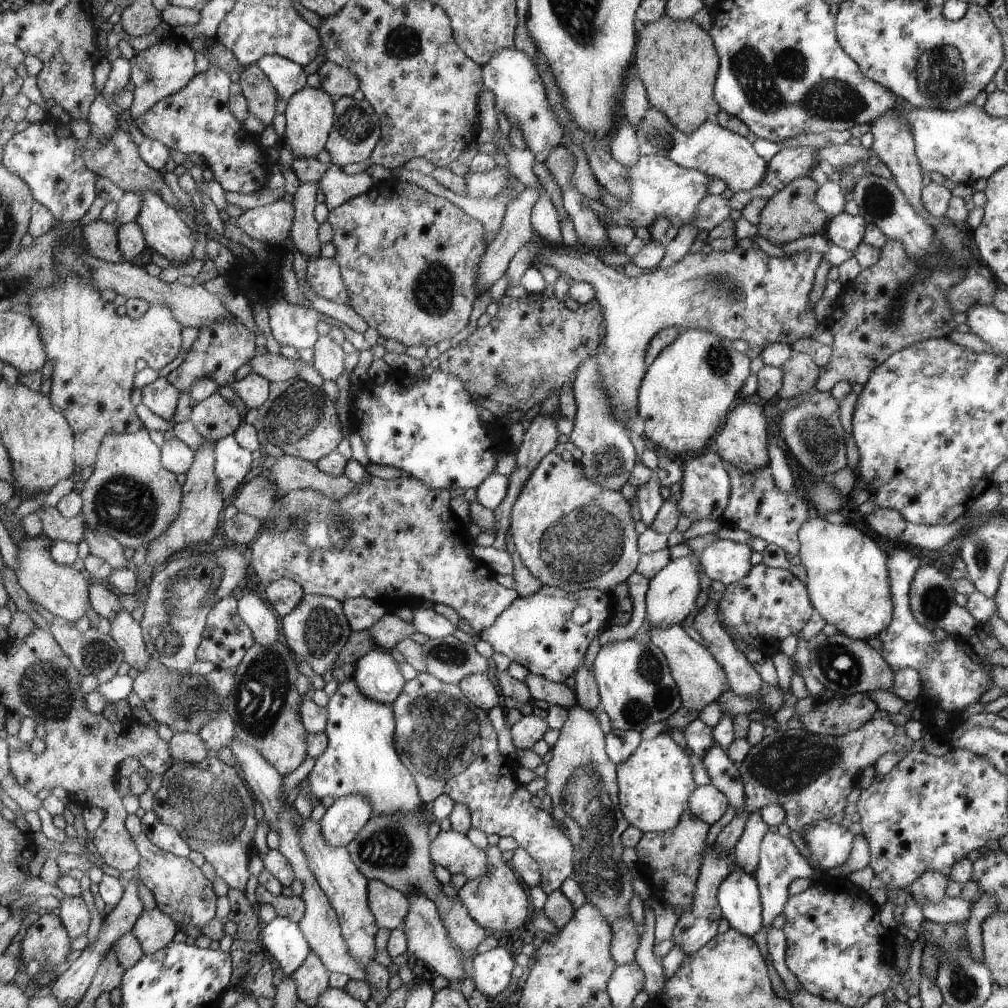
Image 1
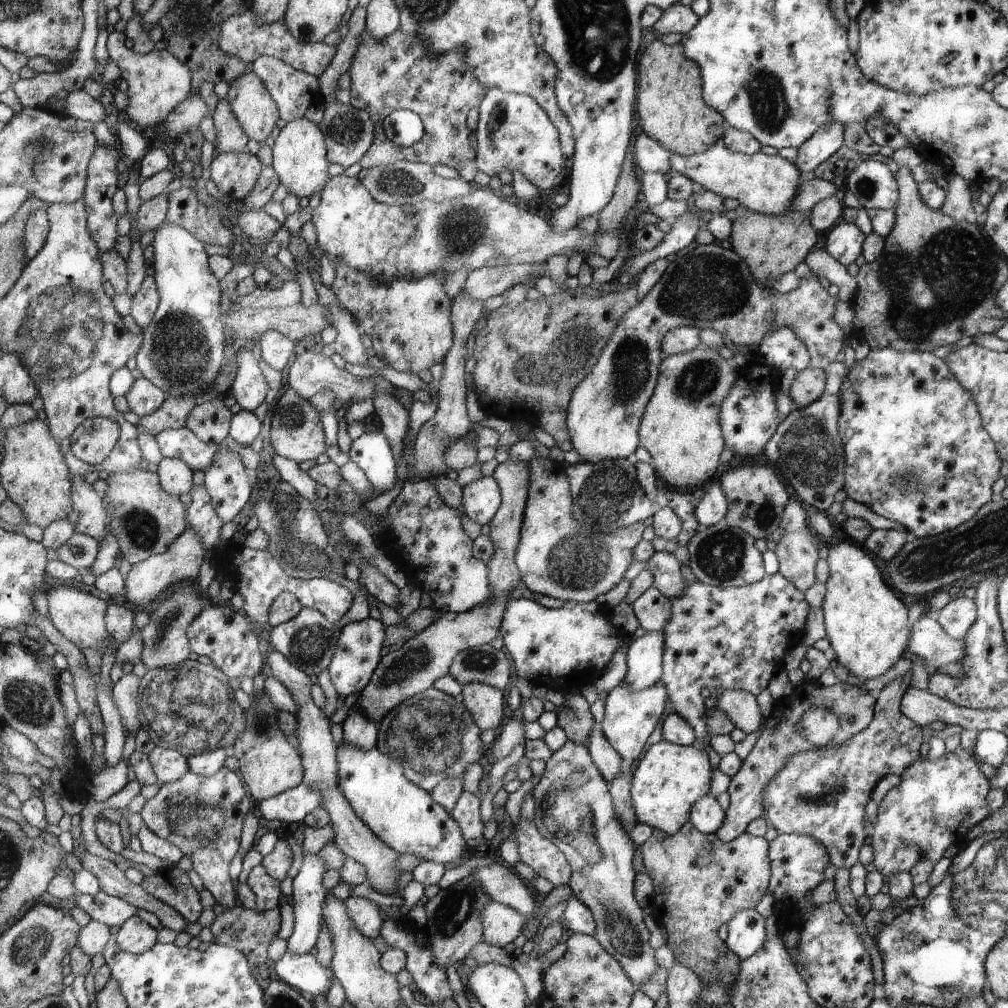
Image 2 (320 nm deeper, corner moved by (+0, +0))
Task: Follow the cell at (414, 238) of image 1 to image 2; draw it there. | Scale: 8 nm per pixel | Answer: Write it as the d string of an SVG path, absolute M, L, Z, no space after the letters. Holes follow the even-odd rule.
M346 263L333 264L336 272L336 279L331 286L334 294L338 297L340 304L346 310L360 320L362 332L372 337L372 348L376 355L386 362L387 366L398 370L398 372L413 372L420 374L422 370L430 368L433 364L444 362L446 352L452 348L452 327L450 320L450 298L444 294L444 273L434 273L423 279L409 278L390 281L379 284L366 273L350 268Z

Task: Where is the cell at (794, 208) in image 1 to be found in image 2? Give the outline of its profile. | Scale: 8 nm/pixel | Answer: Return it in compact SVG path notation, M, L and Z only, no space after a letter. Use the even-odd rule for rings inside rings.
M744 209L731 223L730 248L747 263L755 280L769 289L774 289L772 285L783 274L794 272L798 264L805 262L818 242L818 231L811 225L808 214L801 211L772 216Z

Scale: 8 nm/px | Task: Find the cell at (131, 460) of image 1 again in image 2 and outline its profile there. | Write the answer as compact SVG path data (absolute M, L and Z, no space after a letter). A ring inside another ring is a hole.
M139 467L131 473L112 473L106 481L109 490L104 495L104 504L108 512L109 526L117 536L123 559L130 564L135 565L147 558L166 552L190 526L189 522L186 522L186 506L180 502L180 497L168 494L160 488L161 482L156 472Z

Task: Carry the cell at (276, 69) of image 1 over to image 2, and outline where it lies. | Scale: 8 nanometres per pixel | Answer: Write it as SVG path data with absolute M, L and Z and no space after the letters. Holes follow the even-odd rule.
M268 55L256 58L249 64L270 92L276 102L279 118L286 122L304 118L312 98L320 92L320 81L317 76L297 71L289 64Z

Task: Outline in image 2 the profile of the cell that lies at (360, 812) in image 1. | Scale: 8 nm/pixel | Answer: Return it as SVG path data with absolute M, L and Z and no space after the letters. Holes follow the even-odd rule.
M303 856L304 861L297 876L293 878L293 894L290 902L295 914L294 928L291 937L287 940L287 951L295 955L305 955L314 948L319 937L321 922L323 921L322 907L327 897L327 890L323 885L325 871L324 862L315 856Z

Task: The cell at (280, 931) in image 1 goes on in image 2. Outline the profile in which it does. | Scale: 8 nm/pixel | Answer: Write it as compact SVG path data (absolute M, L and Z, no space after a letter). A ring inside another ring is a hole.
M286 951L280 960L274 962L274 972L288 986L296 987L313 999L324 997L336 980L331 968L325 967L312 953L295 955Z

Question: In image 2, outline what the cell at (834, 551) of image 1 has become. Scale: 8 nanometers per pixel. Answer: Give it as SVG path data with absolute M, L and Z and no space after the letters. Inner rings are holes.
M843 540L829 549L829 577L821 609L827 639L841 669L865 682L882 676L902 659L909 641L908 608L885 582L874 557L858 543Z

